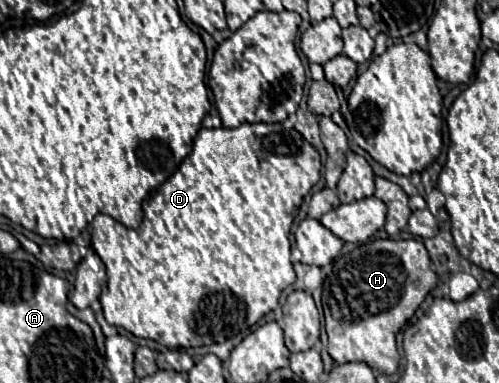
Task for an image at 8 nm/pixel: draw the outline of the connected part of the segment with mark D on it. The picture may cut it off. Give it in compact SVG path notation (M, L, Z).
M241 123L241 127L235 129L199 129L195 141L193 141L193 151L185 157L181 167L177 169L175 175L171 175L161 187L157 187L145 201L143 201L143 223L139 231L129 231L125 225L119 221L111 219L109 215L97 215L91 223L91 245L101 261L107 267L107 285L101 293L101 305L103 313L109 325L123 327L125 331L133 333L135 337L143 339L153 339L165 347L177 349L177 347L201 347L201 345L211 345L211 343L223 343L229 337L235 337L239 333L247 333L263 315L273 311L279 303L279 295L285 287L289 287L295 281L295 271L291 265L291 243L289 243L289 233L293 219L299 211L299 205L303 197L311 191L311 187L319 181L319 169L321 169L321 159L317 149L303 139L301 133L295 129L285 129L281 123L267 125L267 123Z

